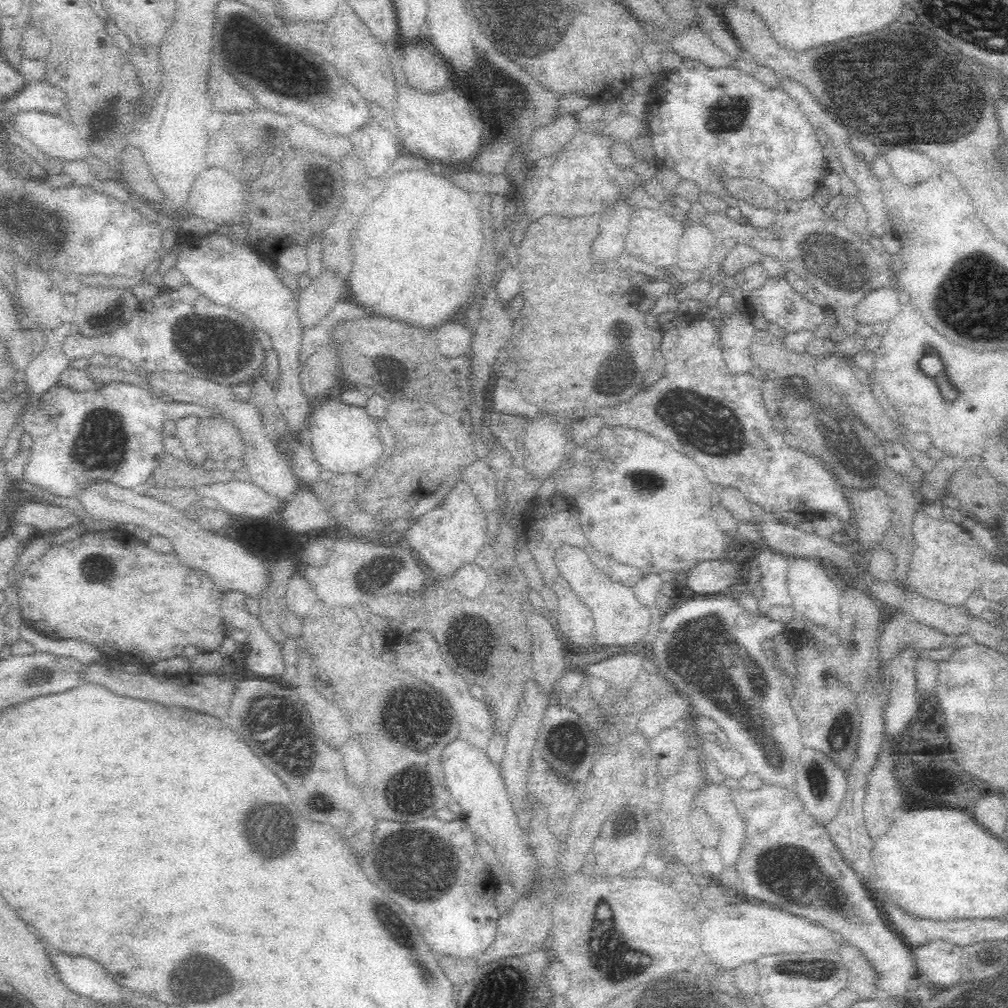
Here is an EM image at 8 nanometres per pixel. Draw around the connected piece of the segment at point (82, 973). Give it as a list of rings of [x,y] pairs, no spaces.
[[[46,948],[46,952],[55,974],[71,992],[88,996],[94,1001],[119,1003],[119,986],[106,975],[99,964],[92,962],[90,958],[56,952],[52,948]]]

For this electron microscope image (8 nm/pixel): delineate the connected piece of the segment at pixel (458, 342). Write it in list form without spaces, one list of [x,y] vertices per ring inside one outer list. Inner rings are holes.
[[[456,320],[454,324],[452,322],[443,324],[444,326],[436,328],[438,350],[450,361],[458,356],[466,355],[472,344],[472,332],[468,323]]]

